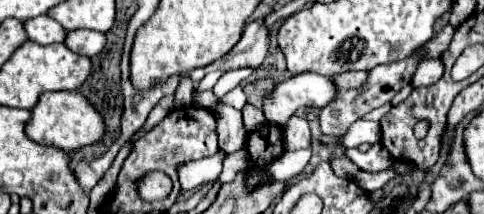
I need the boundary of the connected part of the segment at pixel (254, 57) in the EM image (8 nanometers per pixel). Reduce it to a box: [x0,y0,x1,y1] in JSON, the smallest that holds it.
[190,17,270,81]

